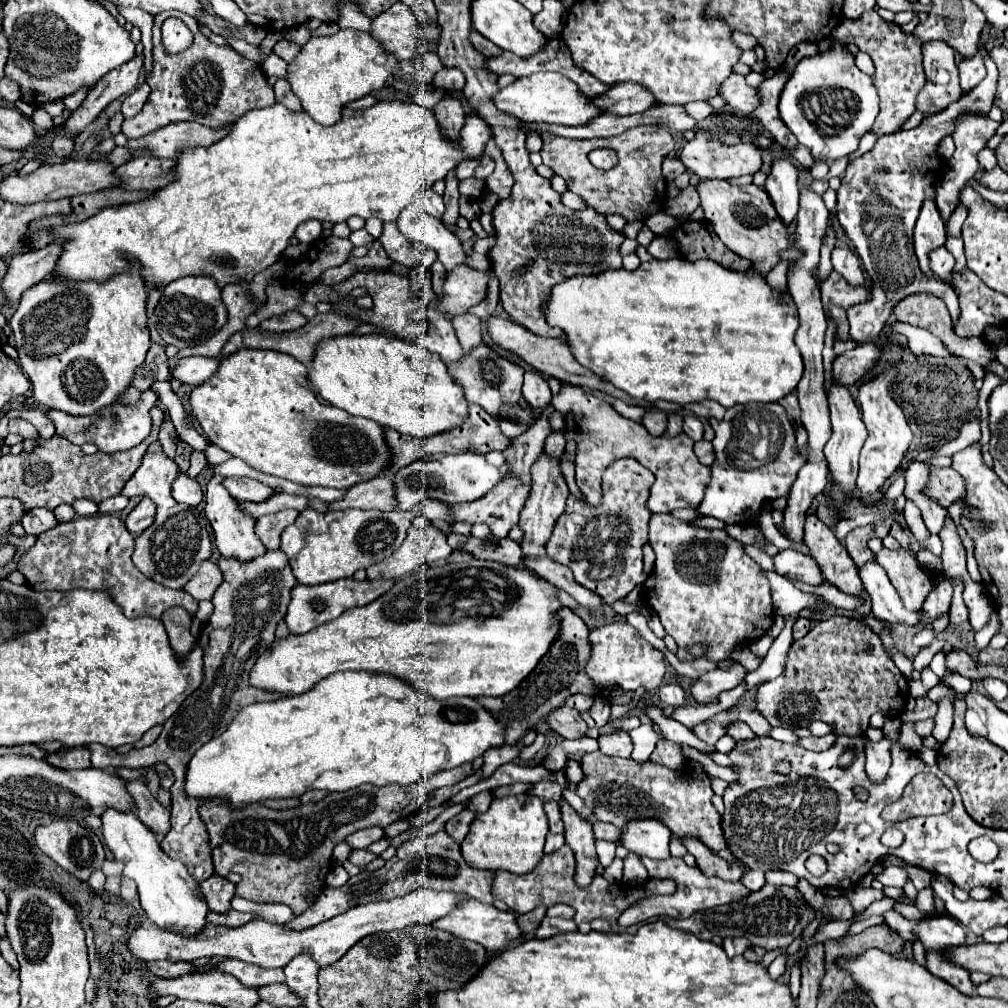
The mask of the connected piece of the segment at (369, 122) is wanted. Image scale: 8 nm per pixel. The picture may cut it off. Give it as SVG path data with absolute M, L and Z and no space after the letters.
M378 102L376 106L372 108L366 108L366 110L350 110L350 108L344 108L342 110L342 118L332 124L332 126L320 126L318 122L312 120L312 116L308 116L304 110L302 112L292 112L288 110L286 106L280 106L280 104L274 104L270 108L256 108L256 110L250 110L246 112L232 128L232 132L214 142L212 146L208 148L202 148L202 146L194 146L194 148L188 148L188 150L180 150L180 154L176 156L176 170L172 170L172 182L164 188L164 190L156 190L152 192L152 196L140 200L140 202L134 202L134 204L124 204L124 206L112 206L108 210L100 210L100 214L94 214L92 218L86 218L84 222L72 222L68 226L58 226L58 228L50 228L48 234L52 236L52 240L56 242L62 242L62 254L50 274L50 278L56 278L56 280L70 280L70 282L84 282L84 280L94 280L94 282L106 282L108 278L120 274L120 272L128 272L132 268L132 260L138 262L140 266L140 276L144 278L144 282L152 288L158 288L162 290L168 282L180 278L180 276L210 276L218 282L218 286L226 286L230 282L242 282L242 280L250 280L256 272L262 272L264 268L272 266L284 252L284 248L288 246L290 238L294 236L296 228L310 220L310 218L316 218L320 222L346 222L350 216L360 216L364 220L376 216L380 218L382 222L390 222L390 220L396 220L400 216L400 212L412 202L412 198L430 188L436 180L442 180L448 170L452 170L456 164L460 164L462 160L470 158L470 156L482 156L482 150L484 150L484 144L490 140L490 128L484 120L476 118L476 116L466 116L466 124L460 132L460 142L456 146L452 146L450 142L446 142L446 138L440 134L440 128L438 128L438 122L434 118L434 114L426 108L422 108L420 104L416 102Z

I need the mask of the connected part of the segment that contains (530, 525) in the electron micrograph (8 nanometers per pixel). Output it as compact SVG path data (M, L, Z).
M540 456L540 460L532 466L532 492L528 496L528 502L520 514L520 528L524 530L524 540L522 540L522 548L530 548L530 556L544 556L546 550L546 542L552 534L552 528L556 524L556 518L564 512L566 506L566 498L568 498L568 486L564 482L564 476L560 474L560 464L554 458L548 456Z

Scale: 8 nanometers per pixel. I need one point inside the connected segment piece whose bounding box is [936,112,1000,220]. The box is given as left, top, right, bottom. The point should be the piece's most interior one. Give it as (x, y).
(972, 131)

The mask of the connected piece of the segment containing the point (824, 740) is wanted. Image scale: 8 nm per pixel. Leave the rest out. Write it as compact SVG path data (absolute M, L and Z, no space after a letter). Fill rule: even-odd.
M830 733L823 737L804 737L800 739L800 746L815 752L825 751L835 742L835 735Z

